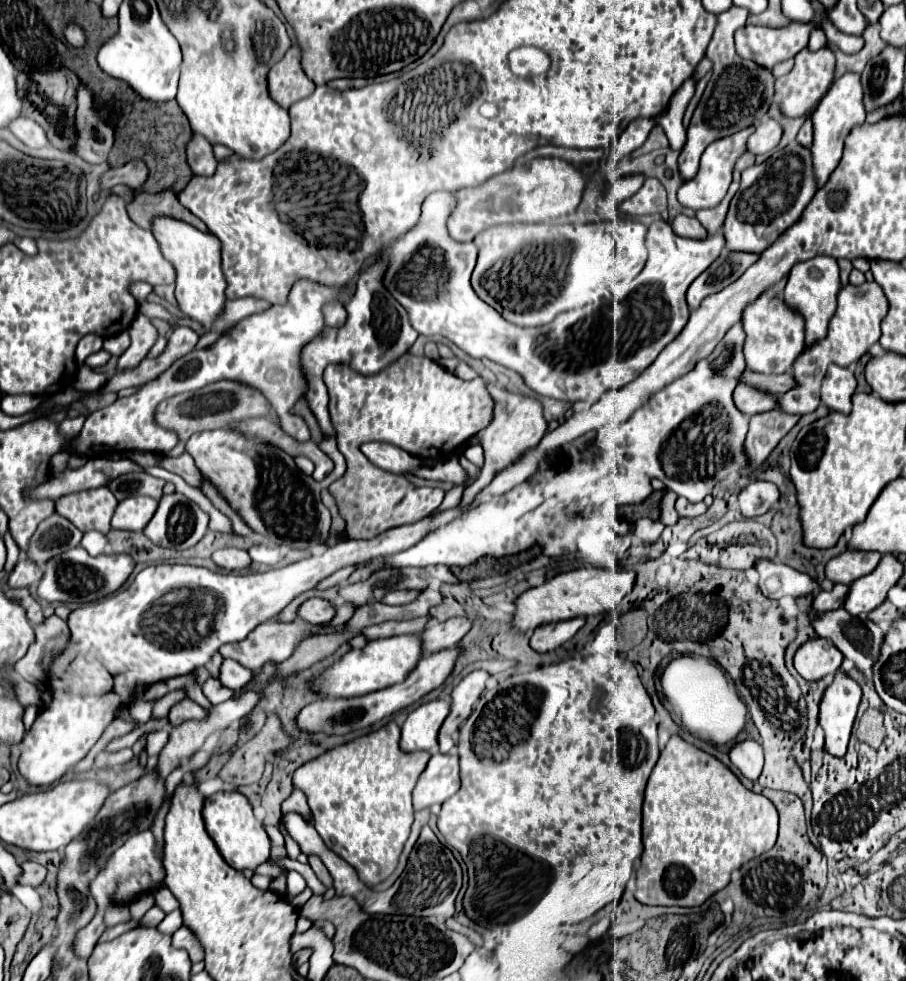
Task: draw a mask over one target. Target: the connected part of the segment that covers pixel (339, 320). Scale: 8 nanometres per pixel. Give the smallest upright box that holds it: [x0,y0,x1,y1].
[324,303,346,327]

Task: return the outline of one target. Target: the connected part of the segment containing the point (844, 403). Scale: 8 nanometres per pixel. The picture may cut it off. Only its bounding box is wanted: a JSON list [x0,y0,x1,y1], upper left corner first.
[822,365,856,415]

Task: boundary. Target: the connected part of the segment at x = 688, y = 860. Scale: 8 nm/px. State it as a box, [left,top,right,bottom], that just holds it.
[634,735,778,907]

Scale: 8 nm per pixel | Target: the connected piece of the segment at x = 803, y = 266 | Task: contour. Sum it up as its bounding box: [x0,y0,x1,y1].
[784,255,840,347]

